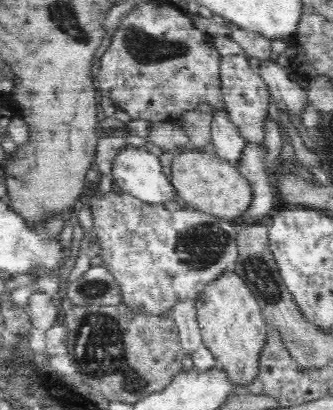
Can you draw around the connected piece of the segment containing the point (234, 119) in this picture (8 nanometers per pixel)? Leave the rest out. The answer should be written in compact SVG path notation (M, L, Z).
M243 55L222 56L220 58L220 86L224 108L227 111L227 117L231 118L231 124L239 129L245 142L265 145L264 120L268 118L270 92L261 74L258 73L258 69L249 67Z

